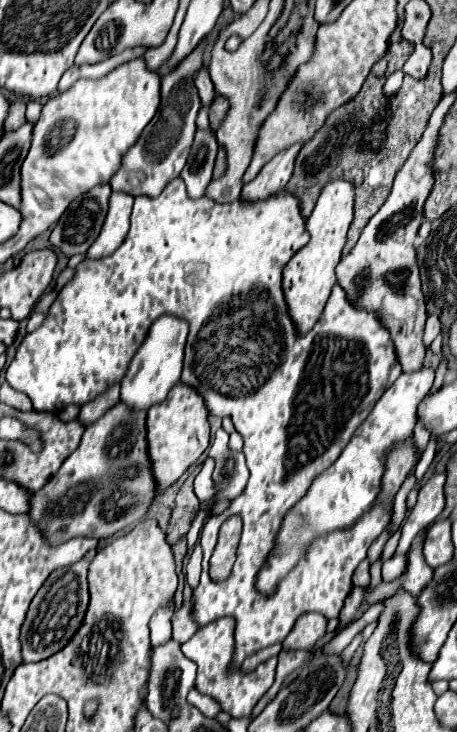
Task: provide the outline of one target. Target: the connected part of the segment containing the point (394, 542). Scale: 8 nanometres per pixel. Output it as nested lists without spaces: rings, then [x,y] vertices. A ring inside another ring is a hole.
[[[399,529],[395,534],[393,534],[390,539],[387,541],[383,552],[381,554],[381,561],[387,560],[388,558],[392,557],[397,549],[398,542],[401,536],[401,529]]]

